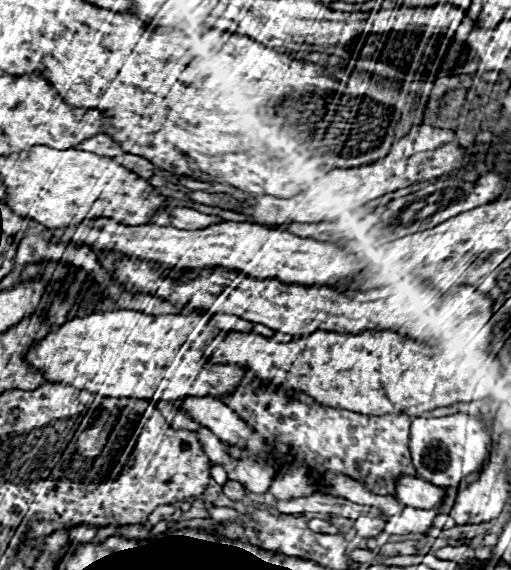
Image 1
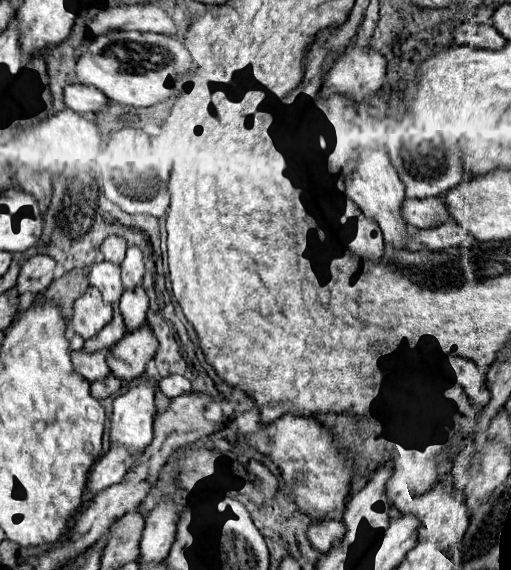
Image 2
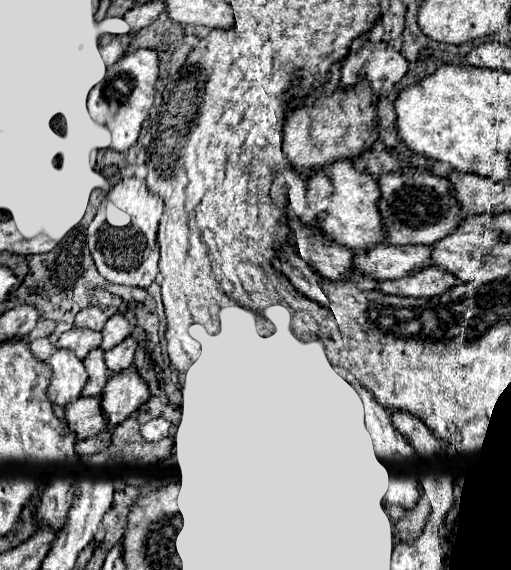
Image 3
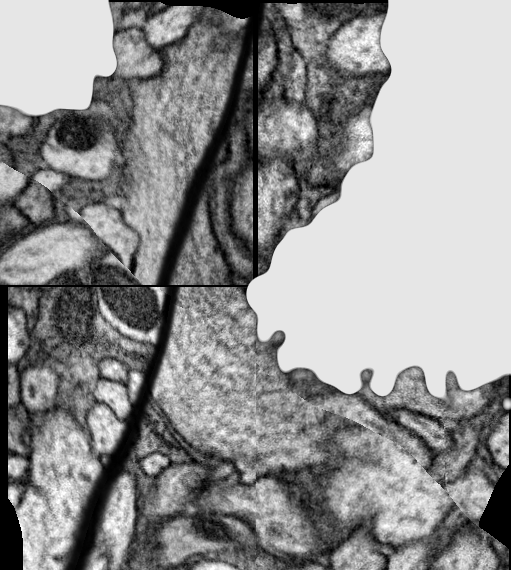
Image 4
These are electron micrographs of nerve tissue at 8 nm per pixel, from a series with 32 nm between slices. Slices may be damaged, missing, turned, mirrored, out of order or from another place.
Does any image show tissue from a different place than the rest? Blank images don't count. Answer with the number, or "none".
1

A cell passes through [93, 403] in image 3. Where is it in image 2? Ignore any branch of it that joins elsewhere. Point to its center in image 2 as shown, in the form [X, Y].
[91, 368]

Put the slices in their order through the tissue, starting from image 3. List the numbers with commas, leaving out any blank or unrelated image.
3, 4, 2

